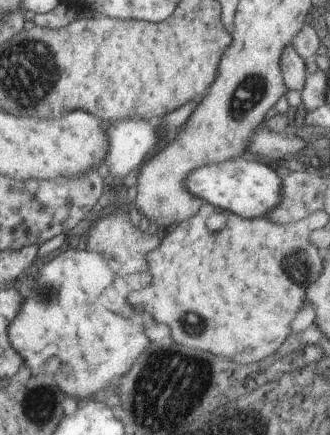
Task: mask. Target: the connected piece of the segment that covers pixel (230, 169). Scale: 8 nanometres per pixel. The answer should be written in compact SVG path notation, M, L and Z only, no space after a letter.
M244 157L196 168L188 174L186 185L195 196L202 198L205 202L226 211L231 210L243 218L265 216L284 199L282 179L274 166L254 159L247 160Z

